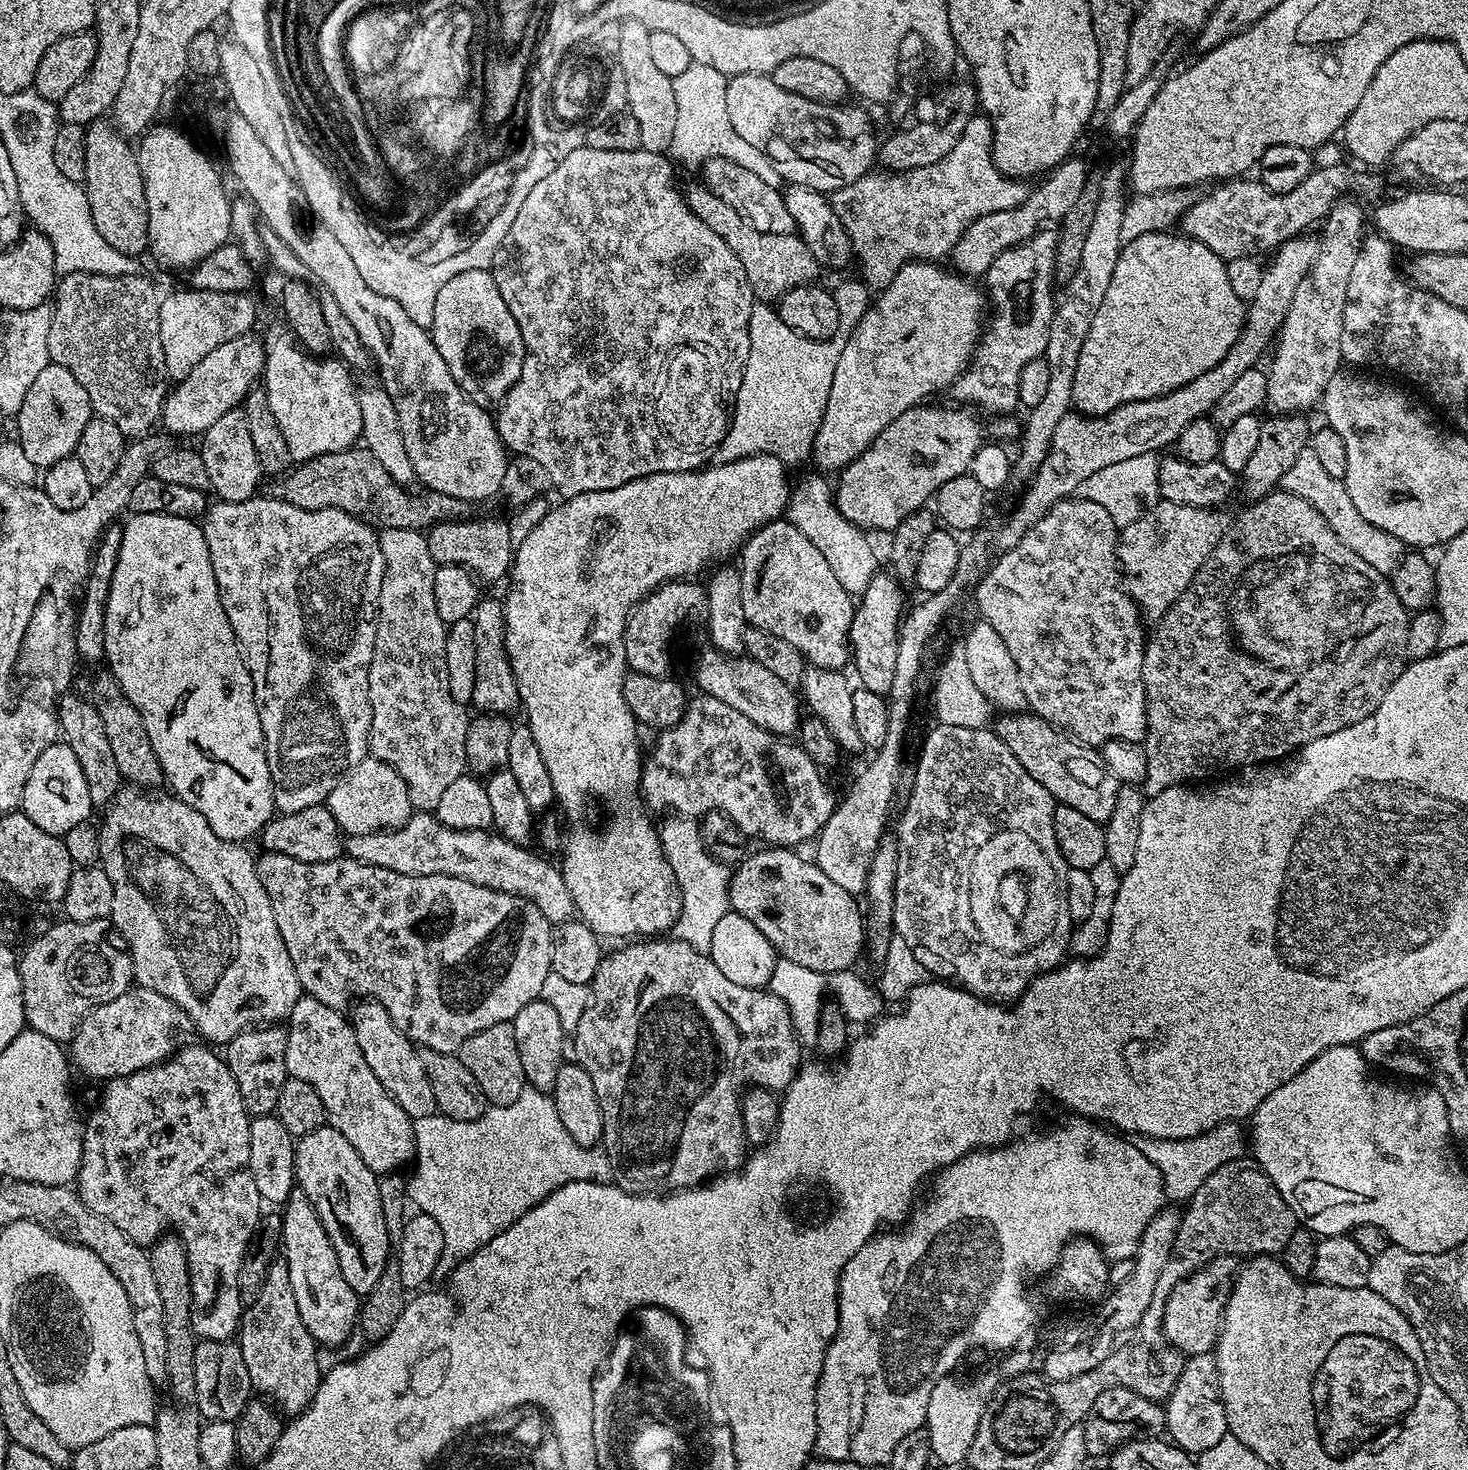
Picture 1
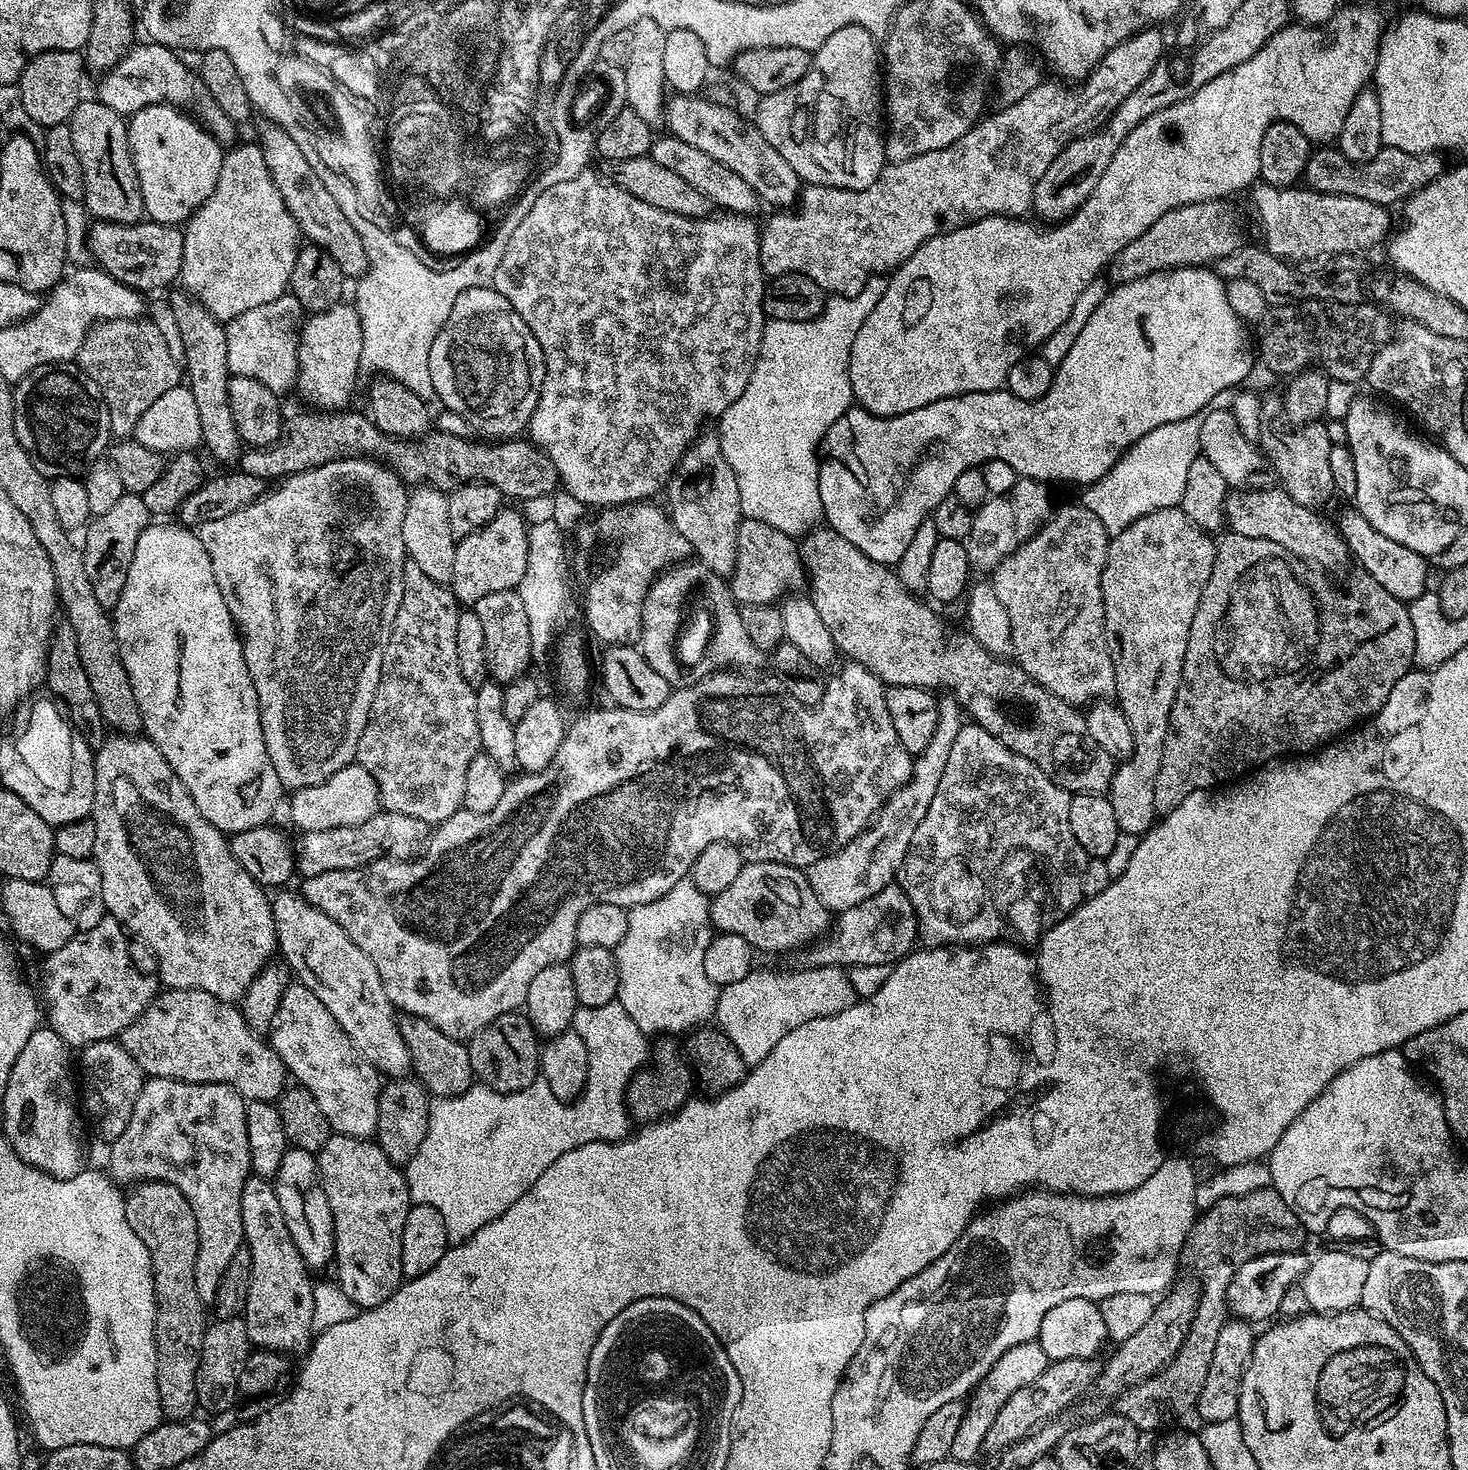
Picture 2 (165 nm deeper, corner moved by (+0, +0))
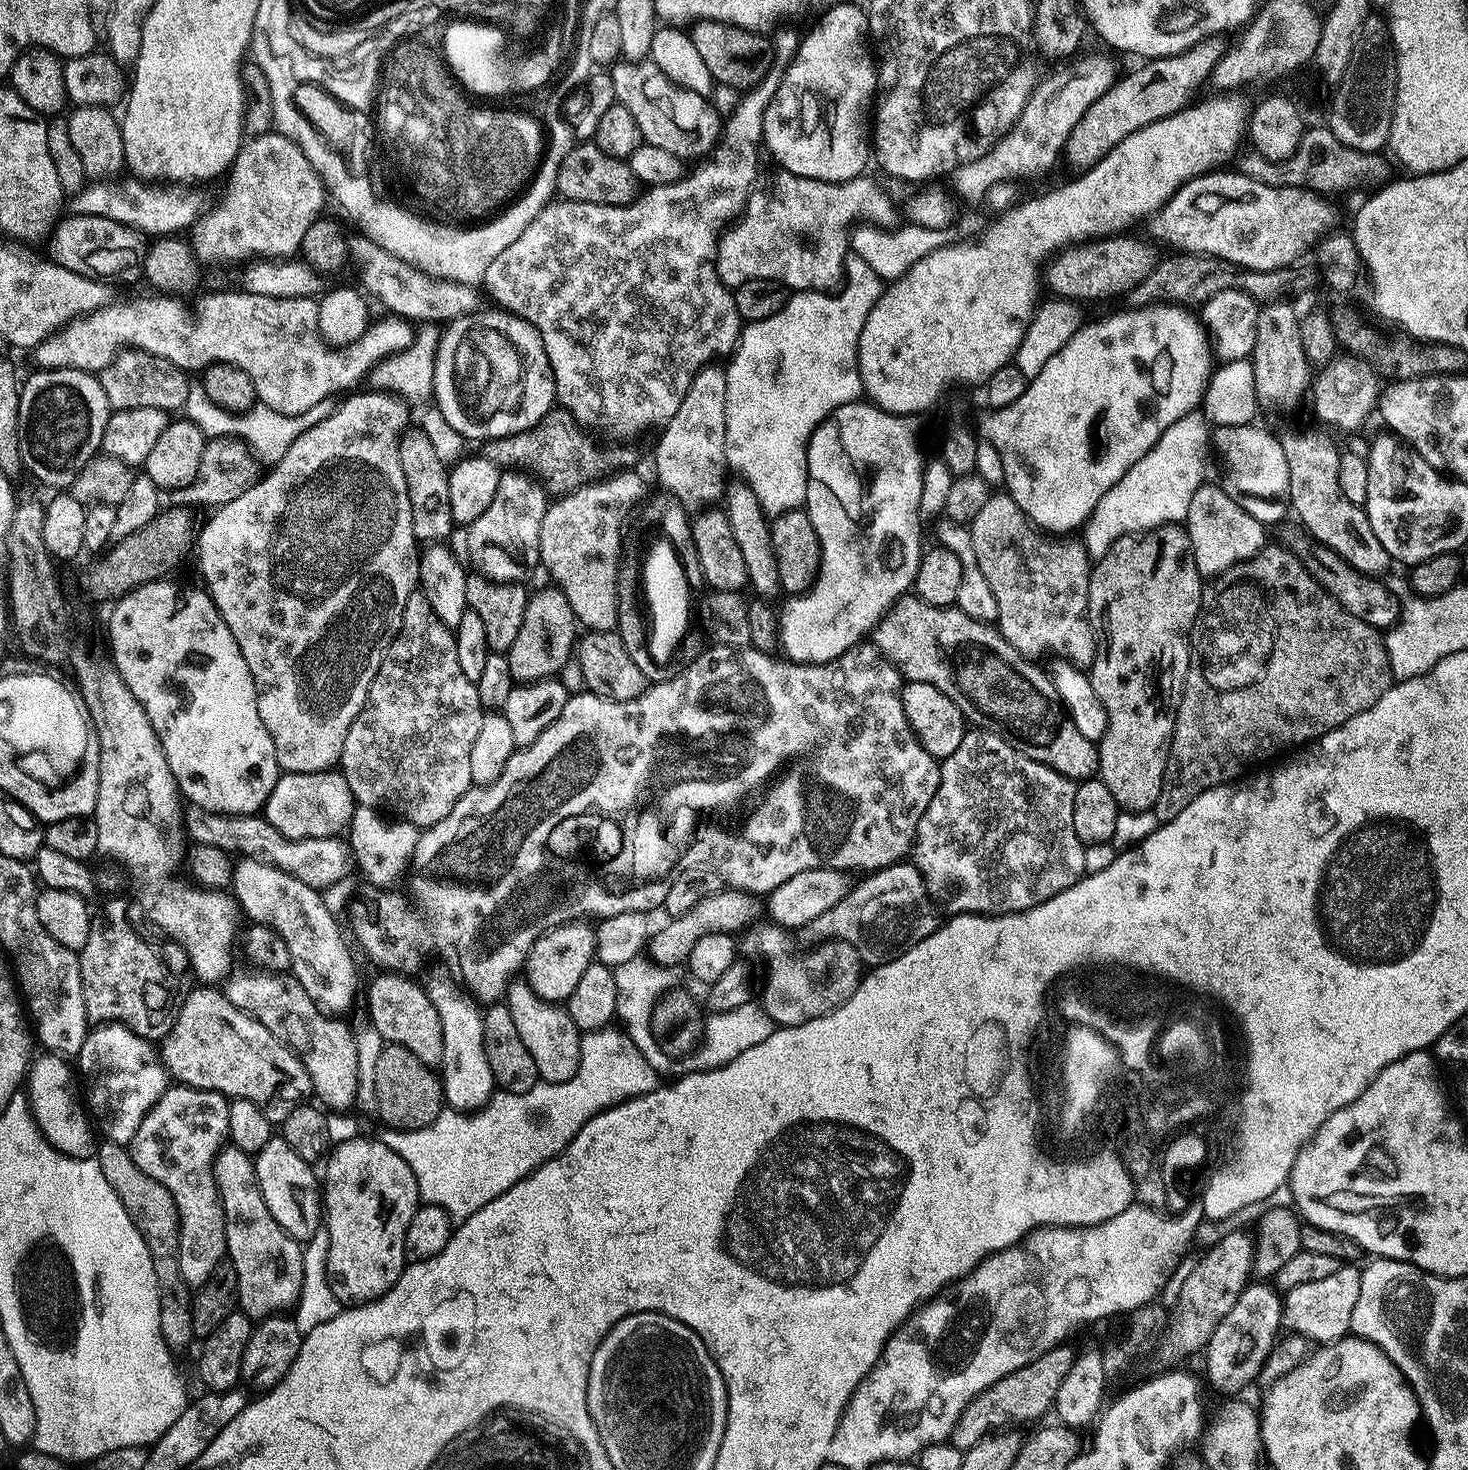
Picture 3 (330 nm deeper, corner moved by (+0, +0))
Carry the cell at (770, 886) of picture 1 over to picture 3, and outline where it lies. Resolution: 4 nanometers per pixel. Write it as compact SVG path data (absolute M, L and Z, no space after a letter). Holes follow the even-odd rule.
M725 890L718 894L710 894L710 898L702 898L698 906L690 906L686 914L673 916L660 929L651 933L646 945L647 953L657 964L668 967L680 966L687 961L690 950L694 950L698 938L706 938L706 934L737 934L743 928L751 929L761 919L762 900L759 895L739 890Z

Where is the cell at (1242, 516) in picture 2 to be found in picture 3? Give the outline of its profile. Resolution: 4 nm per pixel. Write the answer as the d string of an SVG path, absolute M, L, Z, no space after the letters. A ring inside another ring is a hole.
M1295 527L1282 529L1280 536L1285 541L1281 541L1297 558L1304 561L1305 573L1311 579L1317 580L1323 591L1330 593L1332 599L1337 600L1350 614L1354 614L1354 618L1362 618L1362 622L1377 630L1387 630L1400 619L1401 597L1391 596L1387 586L1383 584L1383 579L1360 575L1338 553L1308 535L1303 527Z

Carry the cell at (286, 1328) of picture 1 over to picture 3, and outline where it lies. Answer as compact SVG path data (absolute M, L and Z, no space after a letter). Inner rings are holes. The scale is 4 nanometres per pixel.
M231 1146L220 1149L214 1164L216 1185L220 1187L220 1201L226 1222L226 1256L231 1260L238 1274L238 1308L245 1312L251 1320L259 1322L277 1314L287 1313L295 1309L296 1301L302 1290L302 1270L304 1269L304 1249L301 1241L296 1240L282 1226L278 1226L274 1214L270 1214L270 1206L266 1206L266 1198L262 1198L262 1190L258 1186L256 1162L251 1152L243 1152Z

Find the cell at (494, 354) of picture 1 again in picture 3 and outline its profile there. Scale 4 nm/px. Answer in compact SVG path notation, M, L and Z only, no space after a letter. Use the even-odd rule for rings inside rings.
M507 310L474 311L440 332L434 362L434 404L460 436L483 442L530 430L557 403L556 383L535 324Z

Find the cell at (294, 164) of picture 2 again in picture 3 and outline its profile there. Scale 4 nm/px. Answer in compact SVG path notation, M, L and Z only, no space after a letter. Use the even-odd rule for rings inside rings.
M355 234L356 236L351 235L349 237L348 241L348 254L349 254L349 261L351 262L352 266L356 266L359 274L360 274L360 280L363 285L361 287L363 288L363 291L369 296L374 296L376 299L380 300L381 304L386 308L385 311L388 311L389 313L392 313L393 315L399 316L401 319L407 319L412 322L417 322L416 320L424 320L420 322L427 322L430 324L439 324L438 322L444 320L443 322L451 322L456 320L458 317L466 316L474 311L477 311L479 309L480 304L478 304L478 296L476 294L477 289L475 287L472 287L468 284L462 284L462 283L454 283L453 280L437 280L436 277L428 276L425 272L422 272L418 270L414 266L410 266L406 262L402 262L401 259L398 259L394 257L393 255L390 255L388 251L384 247L378 246L376 242L374 242L372 239L370 239L368 236L363 234Z

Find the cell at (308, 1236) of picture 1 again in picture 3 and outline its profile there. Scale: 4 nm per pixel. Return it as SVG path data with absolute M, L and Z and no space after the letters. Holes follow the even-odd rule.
M276 1134L260 1152L255 1153L258 1186L270 1214L278 1221L278 1226L286 1230L294 1239L307 1242L322 1226L322 1184L311 1163L298 1158L298 1153L286 1142L283 1135Z

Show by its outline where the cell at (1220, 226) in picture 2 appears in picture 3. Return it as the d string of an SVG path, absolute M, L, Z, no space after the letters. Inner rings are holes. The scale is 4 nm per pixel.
M1121 234L1119 236L1106 236L1103 240L1093 240L1077 246L1069 246L1059 253L1051 261L1046 270L1046 284L1053 288L1057 297L1085 302L1084 300L1112 300L1115 296L1127 297L1128 293L1134 291L1139 284L1154 270L1158 263L1156 256L1157 245L1151 239L1139 240L1133 234Z

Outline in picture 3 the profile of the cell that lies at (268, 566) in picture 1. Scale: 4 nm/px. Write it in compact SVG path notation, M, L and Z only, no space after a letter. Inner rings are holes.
M367 390L368 392L357 391L357 396L349 395L349 400L341 399L335 405L334 411L330 413L322 422L318 422L318 426L314 426L310 430L302 433L297 440L290 446L290 450L286 450L286 454L277 464L271 465L270 472L265 471L260 477L260 481L254 486L250 486L250 490L246 490L246 494L241 494L239 498L234 498L234 502L226 502L219 505L215 509L216 512L204 524L204 529L199 529L198 539L194 544L195 555L200 555L200 572L204 575L203 587L206 589L210 599L214 602L217 613L224 619L224 624L230 626L230 634L232 639L238 642L238 650L240 656L246 658L246 666L248 667L248 675L254 682L256 687L256 715L262 722L262 726L266 730L270 730L270 738L272 739L272 753L276 755L278 766L284 772L326 772L335 769L340 763L340 755L342 754L342 746L346 746L346 730L350 730L350 726L354 722L354 718L358 718L358 714L362 710L362 706L368 700L370 694L370 686L374 682L374 674L378 674L378 666L382 666L384 661L384 652L392 644L392 640L400 632L402 626L402 614L406 610L406 598L411 592L417 591L420 583L420 557L421 549L418 547L418 541L414 534L414 518L410 510L410 494L406 490L406 474L402 474L402 462L398 462L398 450L400 449L401 433L409 427L408 411L409 405L401 400L399 396L392 395L391 392L377 392L375 390Z

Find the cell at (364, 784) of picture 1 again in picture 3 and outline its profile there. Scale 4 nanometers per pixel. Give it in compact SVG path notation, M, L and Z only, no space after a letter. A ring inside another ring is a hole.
M336 770L326 772L284 772L280 779L272 786L270 798L264 802L262 815L269 820L288 840L309 840L310 838L326 838L327 836L340 836L352 823L352 813L358 805L352 797L350 786L346 778Z

